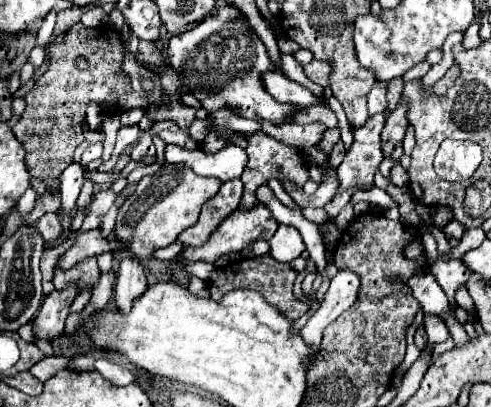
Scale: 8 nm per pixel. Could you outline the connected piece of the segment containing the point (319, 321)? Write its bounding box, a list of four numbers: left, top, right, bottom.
[301,269,360,345]

